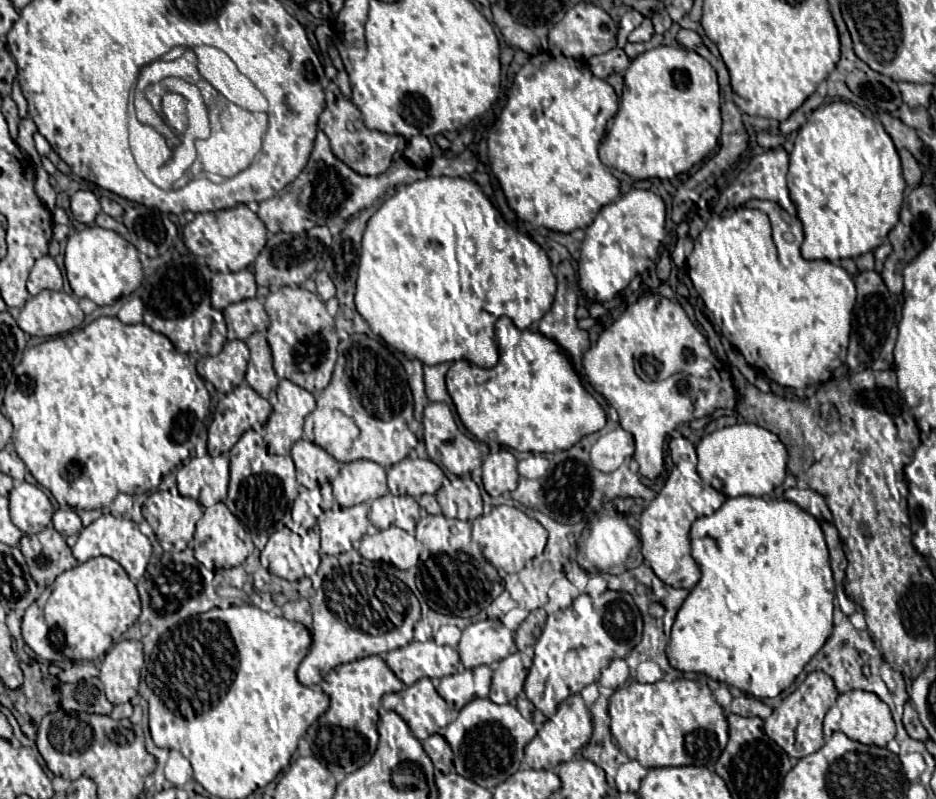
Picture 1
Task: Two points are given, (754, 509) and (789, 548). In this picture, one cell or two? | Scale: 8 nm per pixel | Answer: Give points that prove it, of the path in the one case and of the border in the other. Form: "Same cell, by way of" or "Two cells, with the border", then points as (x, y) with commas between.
Same cell, by way of (781, 521)

